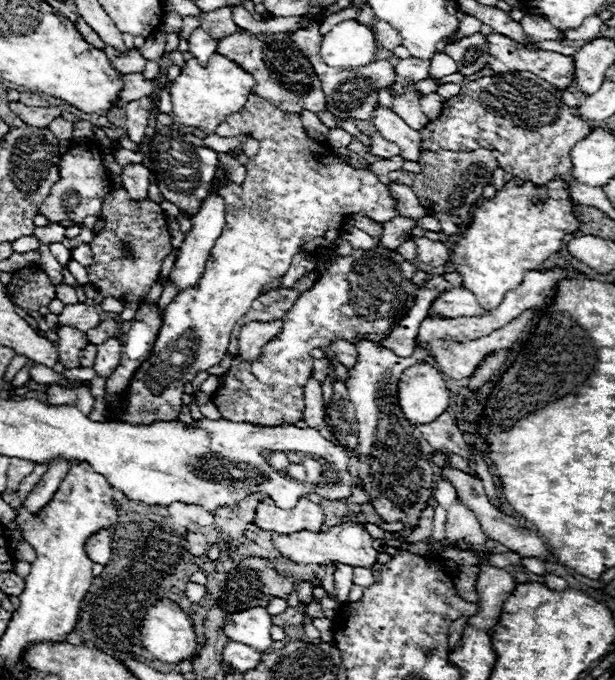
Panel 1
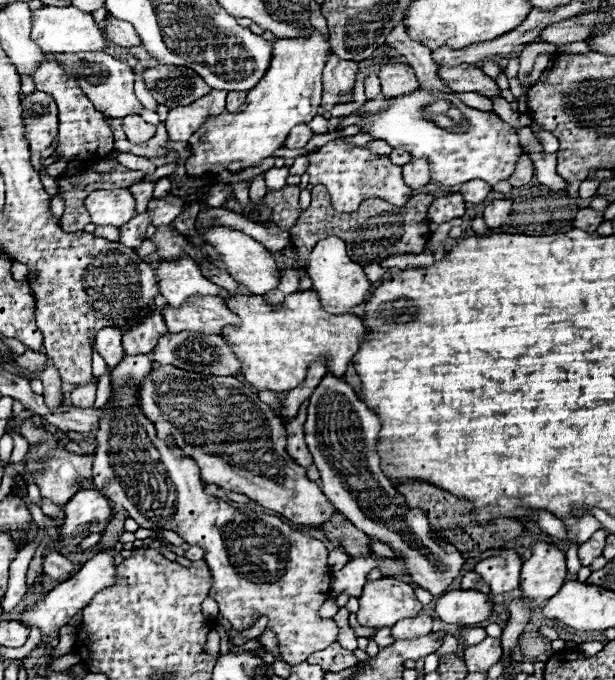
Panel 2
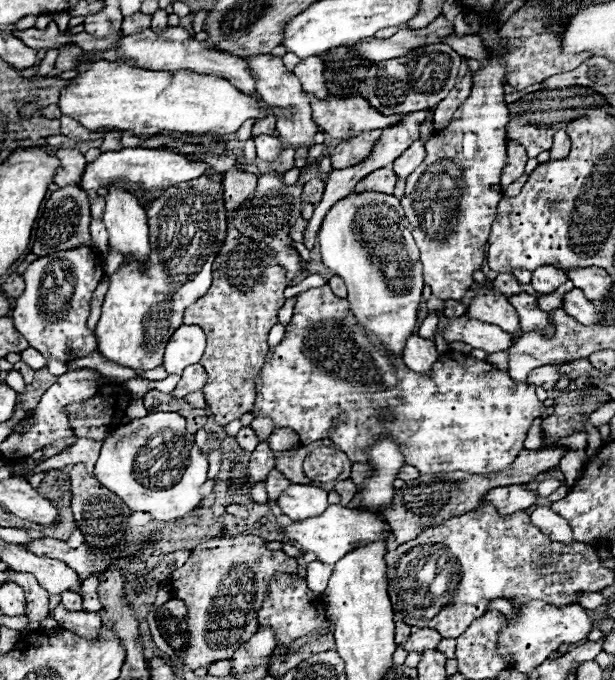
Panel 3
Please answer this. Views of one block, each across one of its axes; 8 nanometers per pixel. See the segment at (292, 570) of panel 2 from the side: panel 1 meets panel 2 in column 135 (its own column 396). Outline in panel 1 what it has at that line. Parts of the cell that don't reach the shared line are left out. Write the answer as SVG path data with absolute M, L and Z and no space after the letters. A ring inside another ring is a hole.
M358 338L356 364L348 370L348 398L356 408L358 418L358 460L370 466L370 474L362 476L364 490L372 498L376 512L386 520L402 520L406 526L416 526L422 508L428 506L434 488L432 462L420 452L418 440L412 436L414 426L404 418L398 404L400 374L420 360L432 358L430 350L416 350L410 358L400 358L388 348Z

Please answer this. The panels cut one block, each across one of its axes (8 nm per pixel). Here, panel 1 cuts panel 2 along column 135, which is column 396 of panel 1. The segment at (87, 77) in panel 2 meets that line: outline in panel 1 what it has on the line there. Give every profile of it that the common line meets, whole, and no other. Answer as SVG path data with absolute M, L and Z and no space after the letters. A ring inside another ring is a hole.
M416 84L408 86L402 96L394 96L392 108L414 130L422 130L428 124L428 118L420 110L420 92L416 90Z

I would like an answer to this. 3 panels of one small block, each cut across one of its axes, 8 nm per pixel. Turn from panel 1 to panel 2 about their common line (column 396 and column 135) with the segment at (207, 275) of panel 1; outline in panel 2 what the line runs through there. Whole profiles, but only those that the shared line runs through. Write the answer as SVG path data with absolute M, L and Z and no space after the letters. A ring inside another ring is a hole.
M128 188L96 190L86 198L84 204L92 214L92 222L98 226L122 226L136 216L136 202Z

